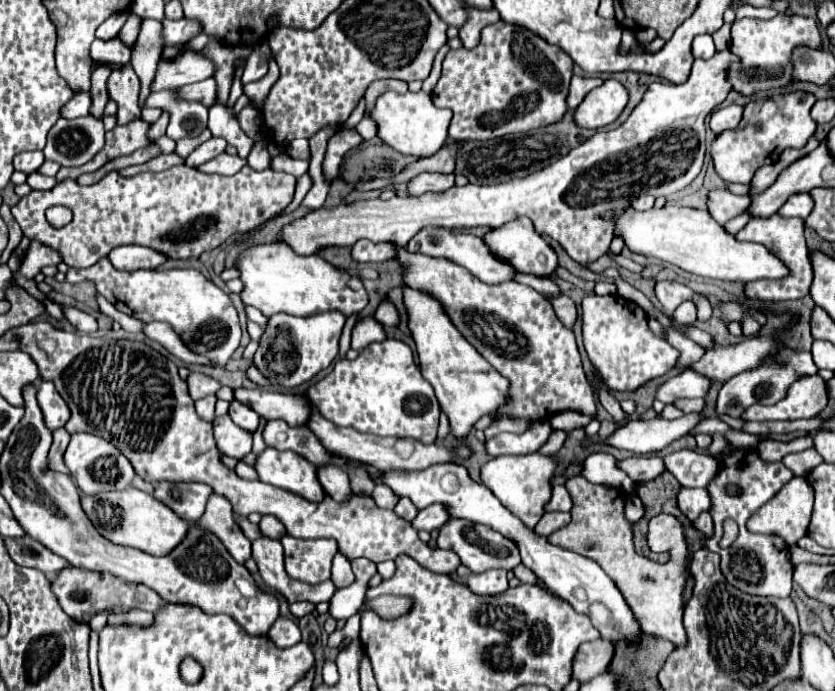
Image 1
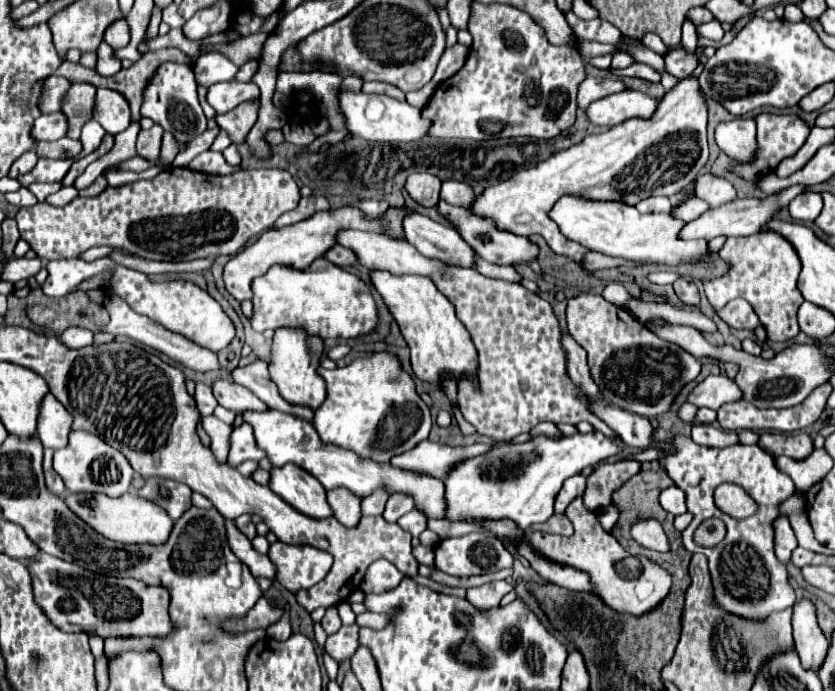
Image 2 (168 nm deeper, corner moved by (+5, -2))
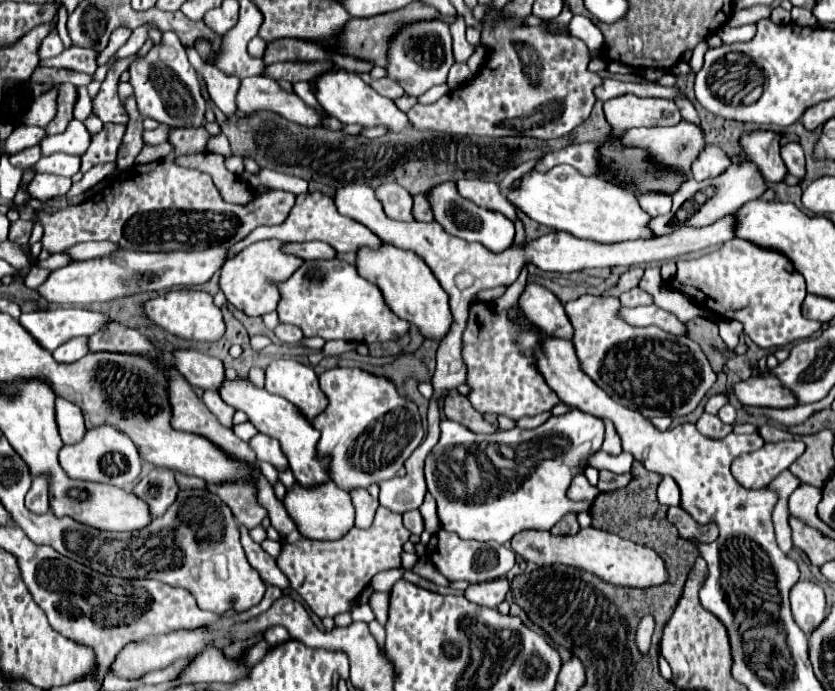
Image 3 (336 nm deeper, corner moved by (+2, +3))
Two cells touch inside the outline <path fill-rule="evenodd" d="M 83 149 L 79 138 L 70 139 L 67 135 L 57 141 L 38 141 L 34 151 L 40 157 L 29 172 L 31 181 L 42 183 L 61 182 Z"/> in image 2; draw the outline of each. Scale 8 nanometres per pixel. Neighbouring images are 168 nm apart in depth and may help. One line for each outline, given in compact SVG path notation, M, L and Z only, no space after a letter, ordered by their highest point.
M67 135L57 141L38 141L34 151L40 158L76 160L83 149L79 138L70 139Z
M40 158L33 170L29 172L29 177L31 177L31 181L35 182L61 182L66 173L69 172L72 163L74 160L70 159Z

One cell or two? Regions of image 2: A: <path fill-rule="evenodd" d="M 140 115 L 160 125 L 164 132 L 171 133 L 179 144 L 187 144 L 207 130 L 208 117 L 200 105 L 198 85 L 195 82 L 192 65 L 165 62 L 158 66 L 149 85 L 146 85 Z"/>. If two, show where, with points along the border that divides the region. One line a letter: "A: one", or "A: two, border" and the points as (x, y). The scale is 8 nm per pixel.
A: one

